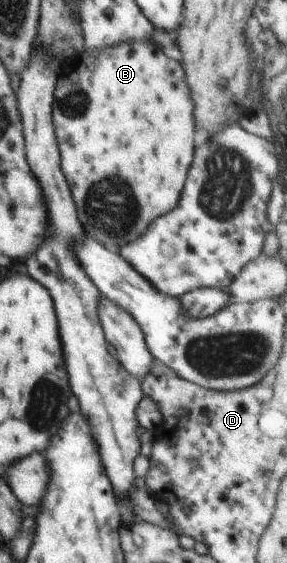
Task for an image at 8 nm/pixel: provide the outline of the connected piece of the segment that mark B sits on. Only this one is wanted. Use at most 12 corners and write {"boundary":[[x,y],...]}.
{"boundary":[[125,41],[61,64],[52,119],[85,236],[179,204],[193,102]]}

